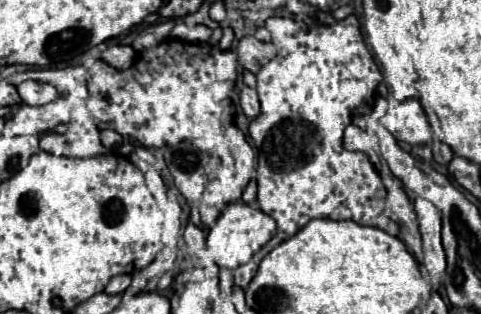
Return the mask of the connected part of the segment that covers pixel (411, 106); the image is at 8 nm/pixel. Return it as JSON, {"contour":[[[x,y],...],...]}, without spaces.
{"contour":[[[408,98],[400,104],[394,104],[386,110],[386,114],[380,118],[380,124],[402,142],[408,142],[410,146],[430,144],[430,124],[426,118],[426,112],[422,110],[420,102],[416,98]]]}

